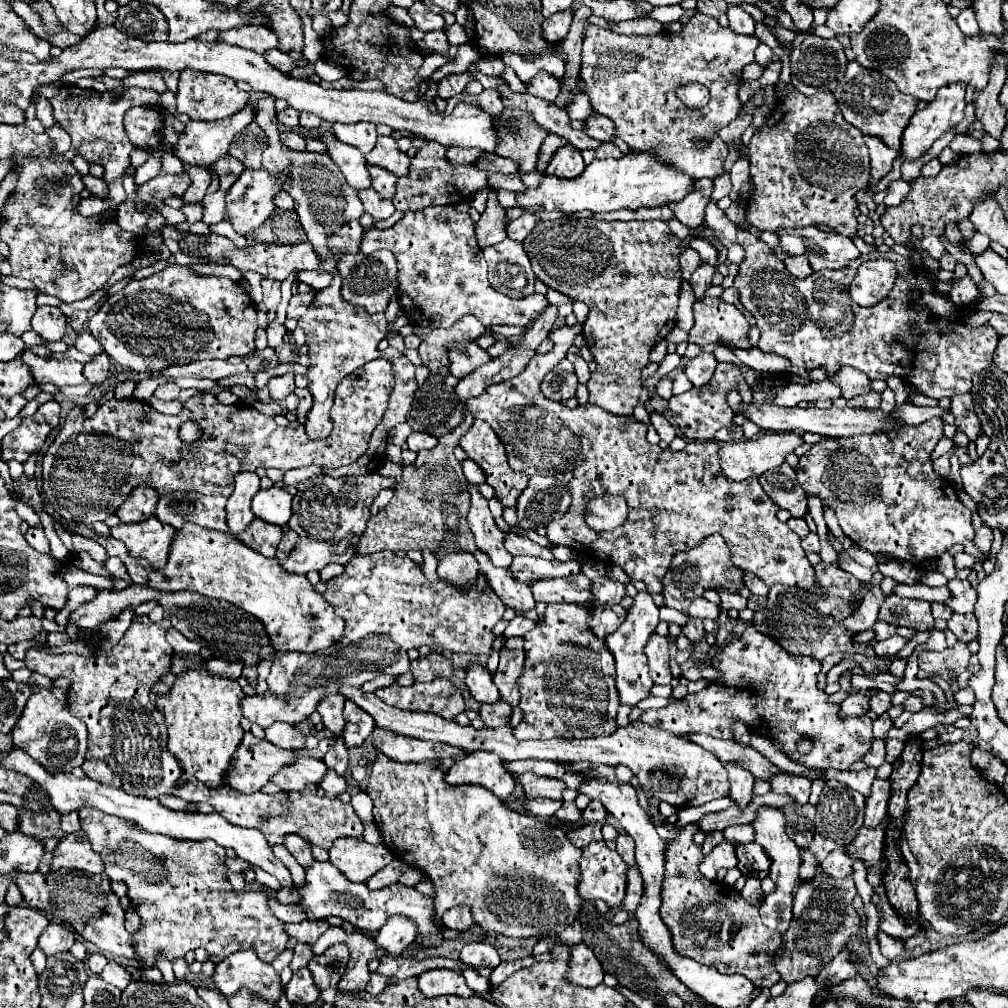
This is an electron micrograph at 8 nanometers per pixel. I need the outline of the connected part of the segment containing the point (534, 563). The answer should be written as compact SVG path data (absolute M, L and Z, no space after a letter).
M514 556L512 560L512 574L520 578L522 582L530 582L532 578L552 578L552 576L568 576L568 574L578 574L582 564L572 558L566 562L560 560L544 560L544 558L534 558L534 556Z

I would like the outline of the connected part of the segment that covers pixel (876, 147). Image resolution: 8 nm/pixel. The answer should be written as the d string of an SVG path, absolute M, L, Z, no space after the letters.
M864 136L866 146L870 148L870 184L878 184L884 176L890 174L892 170L892 162L898 156L896 150L888 150L888 146L884 146L882 142L876 142L876 138L868 138Z

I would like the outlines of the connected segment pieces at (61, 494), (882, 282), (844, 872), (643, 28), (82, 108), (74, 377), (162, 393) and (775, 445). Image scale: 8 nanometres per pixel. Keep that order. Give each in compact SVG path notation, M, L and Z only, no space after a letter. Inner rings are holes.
M372 360L360 370L348 374L336 388L334 403L330 411L334 427L332 434L324 440L310 440L300 422L288 422L288 426L278 426L274 418L260 414L248 404L224 406L211 393L198 394L184 404L183 412L189 413L189 419L197 422L197 415L202 415L202 440L196 446L190 446L178 440L178 428L184 422L182 416L164 416L156 412L150 404L142 400L110 400L98 408L92 418L84 418L80 408L74 408L64 428L58 432L56 440L48 448L42 460L42 482L44 494L54 504L54 512L68 524L92 524L114 514L120 504L128 498L132 488L140 484L152 486L160 496L166 496L176 490L192 490L206 496L224 494L230 496L234 490L234 474L242 470L252 470L250 462L260 462L260 468L280 468L292 470L300 466L322 466L322 468L340 468L352 464L368 448L368 440L378 426L386 402L392 390L392 366L388 360Z
M872 260L864 262L858 268L856 278L850 286L850 296L856 304L872 306L888 296L896 280L896 266L888 260Z
M844 848L832 850L820 866L834 878L846 878L852 874L852 860L848 858L848 852Z
M591 15L588 19L590 24L598 25L602 28L609 29L617 34L624 35L654 35L664 30L664 25L651 18L638 18L635 20L609 22L602 17Z
M66 86L61 88L59 94L50 98L52 116L56 124L70 134L72 150L80 154L86 162L96 162L104 166L106 182L114 182L122 178L126 168L130 166L130 152L134 150L132 142L128 142L124 134L122 120L132 106L160 108L160 94L150 88L136 88L136 86L128 86L124 90L104 90L104 92ZM70 98L82 98L82 100L70 100Z
M26 350L22 354L22 358L24 358L24 364L28 364L32 368L32 374L38 384L44 384L44 382L50 382L54 386L88 384L88 380L82 374L84 366L78 360L64 360L64 358L48 360L44 356L38 356L32 350Z
M168 382L168 384L158 386L158 390L154 392L154 396L156 398L162 398L162 400L176 400L178 394L180 394L180 388L174 382Z
M764 434L758 440L726 442L720 446L720 468L728 480L758 478L784 462L784 458L802 444L798 434Z

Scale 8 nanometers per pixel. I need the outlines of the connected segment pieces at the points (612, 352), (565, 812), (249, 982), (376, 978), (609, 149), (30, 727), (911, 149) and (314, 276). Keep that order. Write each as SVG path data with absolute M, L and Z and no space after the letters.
M558 218L538 222L524 240L524 250L532 262L534 274L550 288L588 304L590 314L584 322L584 338L598 362L588 390L590 404L616 416L630 416L640 396L640 370L650 362L652 348L664 340L676 326L676 308L680 292L680 240L668 230L668 222L620 222L596 218Z
M564 802L562 808L554 814L560 822L578 822L580 820L580 810L576 808L574 802Z
M240 950L224 958L216 966L214 982L224 996L232 996L242 988L274 1004L282 996L280 974L272 968L272 964L262 962L254 950Z
M374 972L366 988L370 990L370 994L376 996L376 994L380 994L388 984L390 984L390 978L388 978L388 976L384 976L384 974L376 974L376 972Z
M604 142L598 150L596 150L596 158L622 158L624 154L620 152L620 148L614 142Z
M36 686L36 692L26 702L26 708L16 722L12 730L14 746L20 746L26 750L36 762L40 762L46 770L60 772L60 770L72 770L76 766L82 766L84 754L88 748L88 732L84 722L74 718L64 702L58 702L56 696L46 690L44 686Z
M964 82L948 84L948 86L938 90L936 98L924 110L914 112L914 116L910 118L910 124L906 126L906 130L902 134L902 154L906 156L906 160L916 160L922 154L926 154L938 136L942 136L948 128L952 128L958 122L962 122L964 108L966 108L964 92L966 92L966 84Z
M302 270L302 272L298 274L298 280L304 282L304 284L308 284L308 286L314 288L314 290L322 290L322 288L326 288L326 286L332 282L332 274L324 272L324 270L318 270L318 272Z

